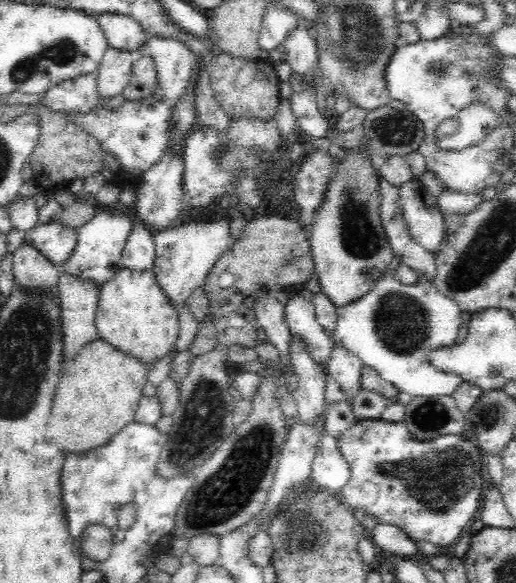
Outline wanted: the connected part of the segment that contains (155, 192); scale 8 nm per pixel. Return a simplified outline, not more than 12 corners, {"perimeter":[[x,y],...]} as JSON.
{"perimeter":[[187,147],[141,175],[133,209],[153,233],[169,229],[187,201]]}

